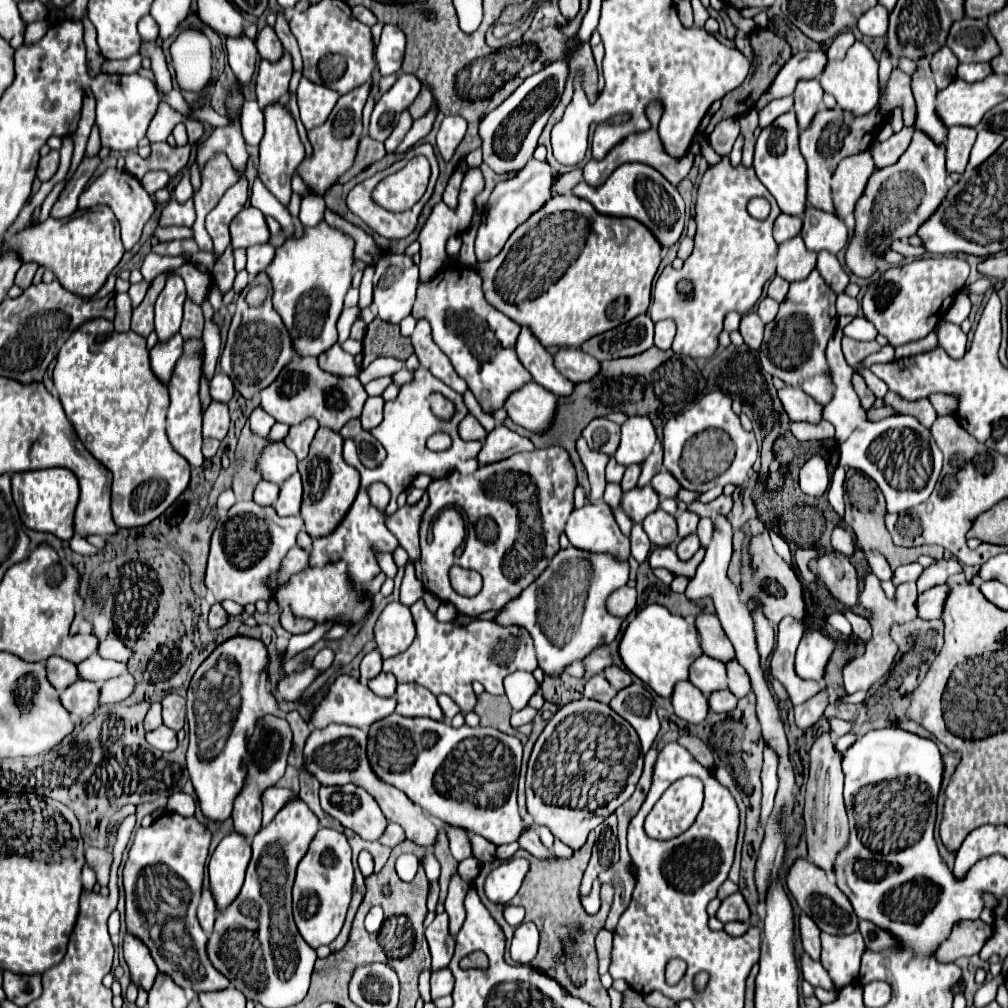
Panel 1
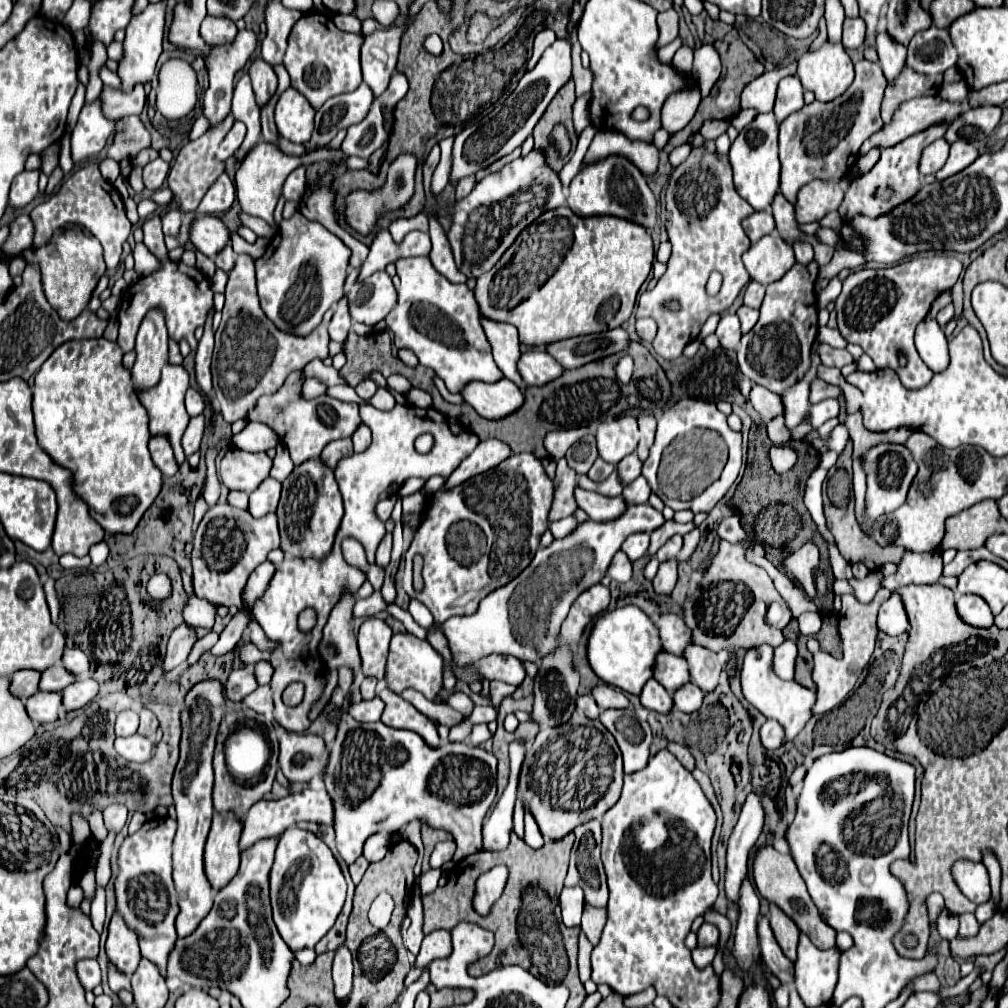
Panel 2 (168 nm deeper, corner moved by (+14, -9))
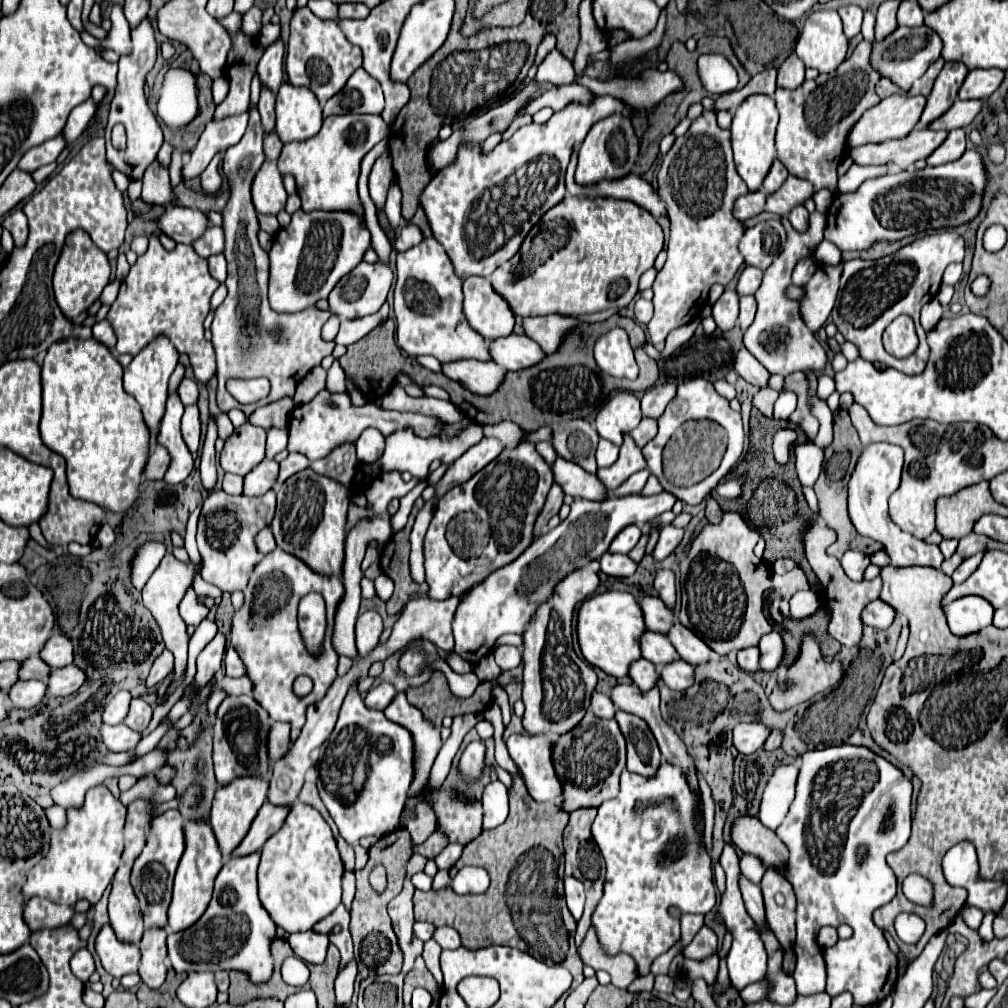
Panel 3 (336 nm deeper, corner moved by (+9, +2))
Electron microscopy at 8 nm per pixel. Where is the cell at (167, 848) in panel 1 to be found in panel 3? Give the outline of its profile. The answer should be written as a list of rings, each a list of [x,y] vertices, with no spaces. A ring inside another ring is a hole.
[[[167,810],[155,816],[147,828],[147,844],[131,870],[131,886],[141,902],[141,912],[145,918],[145,928],[165,928],[167,910],[173,894],[173,876],[181,854],[185,850],[183,842],[183,816],[179,810]]]

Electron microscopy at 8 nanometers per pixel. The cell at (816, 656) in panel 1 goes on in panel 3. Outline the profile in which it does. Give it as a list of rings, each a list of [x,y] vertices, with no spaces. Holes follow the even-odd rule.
[[[773,630],[771,634],[765,634],[759,642],[759,650],[761,650],[761,662],[763,662],[763,670],[777,670],[783,662],[785,656],[785,646],[783,646],[783,638],[777,630]]]

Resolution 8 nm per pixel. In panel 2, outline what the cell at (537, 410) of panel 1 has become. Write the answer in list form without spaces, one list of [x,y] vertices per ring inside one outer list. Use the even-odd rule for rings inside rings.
[[[506,377],[494,383],[470,381],[460,395],[486,419],[502,419],[522,405],[520,389],[512,381],[506,381]]]

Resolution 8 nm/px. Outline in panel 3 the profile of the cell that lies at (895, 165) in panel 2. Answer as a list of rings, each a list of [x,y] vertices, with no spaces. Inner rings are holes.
[[[947,62],[943,66],[939,78],[935,80],[933,92],[927,98],[927,106],[919,120],[919,128],[929,126],[933,120],[941,118],[953,106],[959,86],[967,78],[967,74],[969,74],[969,70],[967,70],[967,66],[963,66],[963,62]]]

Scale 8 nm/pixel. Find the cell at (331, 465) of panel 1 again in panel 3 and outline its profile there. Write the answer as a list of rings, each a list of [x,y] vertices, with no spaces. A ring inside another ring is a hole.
[[[305,468],[287,478],[277,494],[277,512],[271,524],[277,546],[301,558],[319,574],[341,574],[345,548],[345,520],[349,488],[329,476]]]

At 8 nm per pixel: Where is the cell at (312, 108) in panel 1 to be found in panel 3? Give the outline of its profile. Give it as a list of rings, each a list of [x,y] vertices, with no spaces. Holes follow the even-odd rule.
[[[283,84],[277,94],[275,132],[283,142],[307,140],[321,130],[321,104],[309,88]]]

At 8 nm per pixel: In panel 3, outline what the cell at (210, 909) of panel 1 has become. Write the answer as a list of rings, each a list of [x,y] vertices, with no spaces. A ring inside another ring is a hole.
[[[185,820],[183,824],[185,832],[185,852],[179,862],[177,874],[175,874],[175,886],[173,886],[173,902],[169,906],[169,930],[171,932],[181,932],[187,926],[195,924],[197,918],[205,912],[211,892],[213,892],[213,882],[215,876],[219,874],[223,866],[223,856],[219,854],[217,840],[213,836],[213,830],[207,820]]]

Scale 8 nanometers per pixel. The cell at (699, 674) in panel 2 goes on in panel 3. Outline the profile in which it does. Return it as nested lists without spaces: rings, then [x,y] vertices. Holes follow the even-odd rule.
[[[675,622],[675,626],[667,632],[667,638],[671,640],[671,644],[679,652],[679,656],[685,662],[689,662],[691,666],[699,666],[703,662],[719,658],[699,636],[695,636],[691,630],[681,626],[679,622]]]

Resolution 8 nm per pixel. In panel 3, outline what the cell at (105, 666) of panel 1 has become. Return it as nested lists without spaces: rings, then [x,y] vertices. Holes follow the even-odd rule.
[[[31,656],[23,662],[23,670],[21,672],[21,678],[23,680],[29,680],[29,678],[37,678],[37,680],[43,680],[47,682],[49,678],[49,672],[51,672],[51,666],[47,662],[43,662],[43,658],[39,656]]]

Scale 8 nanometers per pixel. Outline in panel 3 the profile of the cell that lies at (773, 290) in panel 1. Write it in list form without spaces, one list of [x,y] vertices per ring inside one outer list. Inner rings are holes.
[[[745,266],[745,270],[739,276],[739,284],[737,284],[737,294],[755,294],[757,288],[761,286],[761,278],[763,272],[755,266]]]

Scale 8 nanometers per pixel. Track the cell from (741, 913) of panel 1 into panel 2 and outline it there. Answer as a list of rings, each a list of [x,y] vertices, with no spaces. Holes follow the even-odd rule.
[[[704,923],[698,931],[698,947],[710,947],[718,943],[718,927],[712,923]]]

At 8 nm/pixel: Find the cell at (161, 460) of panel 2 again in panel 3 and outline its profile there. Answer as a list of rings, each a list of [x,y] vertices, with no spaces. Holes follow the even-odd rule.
[[[157,444],[155,450],[149,456],[149,462],[147,462],[147,468],[145,468],[145,476],[149,480],[163,478],[165,472],[167,472],[167,468],[169,468],[169,464],[171,464],[171,456],[169,456],[167,448],[161,446],[161,444]]]

